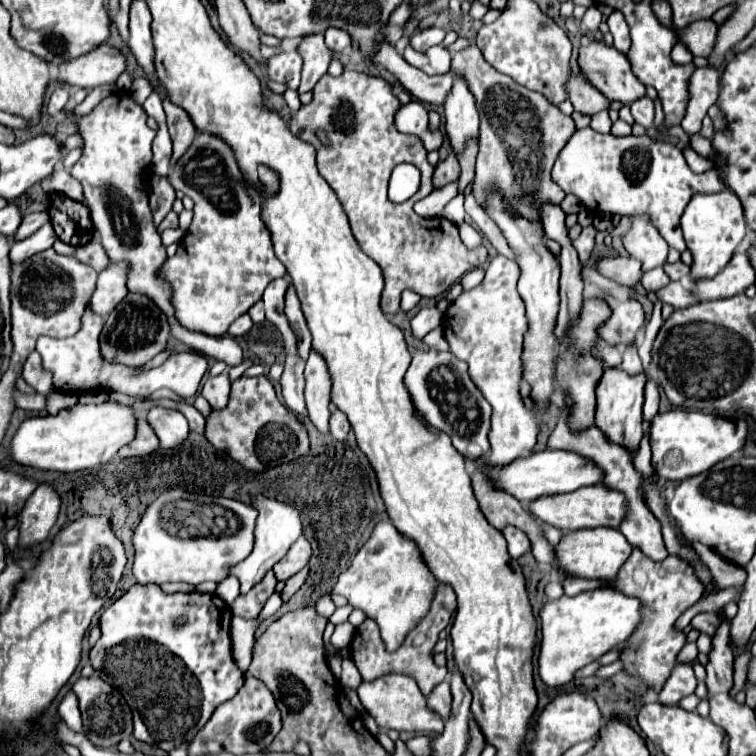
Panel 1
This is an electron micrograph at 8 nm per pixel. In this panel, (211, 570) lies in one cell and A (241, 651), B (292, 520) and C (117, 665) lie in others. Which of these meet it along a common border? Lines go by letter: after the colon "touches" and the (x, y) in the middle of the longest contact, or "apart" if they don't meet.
A: apart
B: touches (254, 539)
C: touches (147, 584)

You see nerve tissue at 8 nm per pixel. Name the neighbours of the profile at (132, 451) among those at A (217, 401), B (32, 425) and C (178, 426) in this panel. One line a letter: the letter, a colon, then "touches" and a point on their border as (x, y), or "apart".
A: apart
B: touches (134, 436)
C: touches (153, 430)

